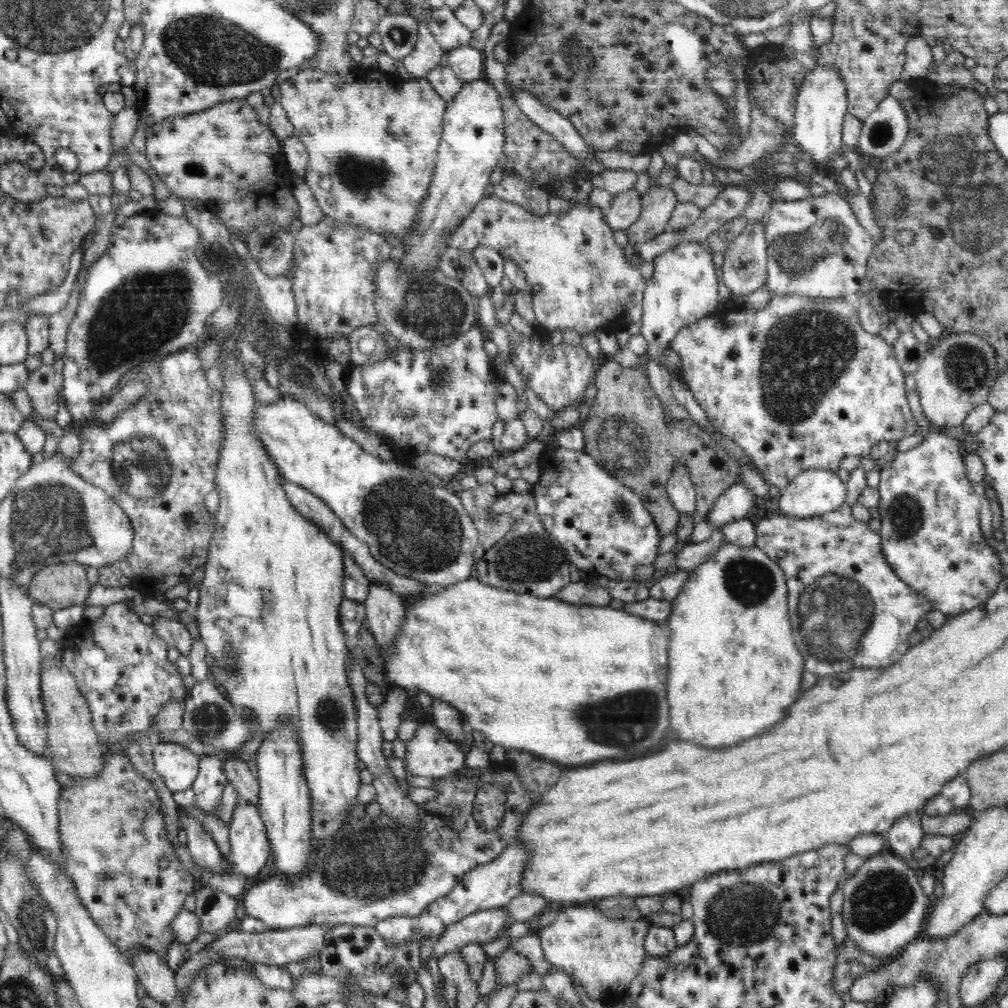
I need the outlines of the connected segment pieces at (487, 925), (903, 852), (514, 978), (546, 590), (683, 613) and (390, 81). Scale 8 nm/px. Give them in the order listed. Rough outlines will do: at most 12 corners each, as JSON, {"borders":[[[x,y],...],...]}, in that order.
{"borders":[[[504,907],[482,909],[449,924],[432,953],[489,943],[508,922]],[[921,812],[901,816],[885,832],[894,854],[911,859],[925,837]],[[510,946],[495,956],[496,982],[516,983],[533,972]],[[532,492],[499,494],[491,514],[514,527],[479,553],[474,576],[554,598],[569,585],[564,547]],[[726,542],[665,621],[670,726],[724,748],[802,694],[786,577]],[[426,77],[279,80],[324,215],[403,243],[447,102]]]}

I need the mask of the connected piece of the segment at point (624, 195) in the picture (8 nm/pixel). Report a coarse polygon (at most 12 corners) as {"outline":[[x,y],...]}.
{"outline":[[616,194],[604,219],[614,232],[626,230],[642,211],[641,195]]}

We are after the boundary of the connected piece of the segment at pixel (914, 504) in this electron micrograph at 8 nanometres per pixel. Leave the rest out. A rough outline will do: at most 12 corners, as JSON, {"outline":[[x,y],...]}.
{"outline":[[935,431],[879,469],[882,551],[948,617],[1003,564],[960,438]]}

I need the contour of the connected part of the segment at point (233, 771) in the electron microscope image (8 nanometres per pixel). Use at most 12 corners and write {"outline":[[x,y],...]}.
{"outline":[[224,760],[222,770],[239,796],[257,807],[258,779],[248,763]]}

